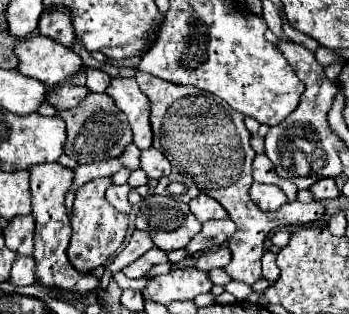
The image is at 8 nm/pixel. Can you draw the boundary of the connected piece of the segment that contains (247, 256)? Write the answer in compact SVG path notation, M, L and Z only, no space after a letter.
M137 71L135 75L141 91L151 101L151 127L153 127L153 147L163 151L163 155L171 161L173 169L191 175L195 185L201 193L217 199L229 213L229 217L237 225L237 233L229 239L229 249L233 253L231 263L225 267L225 273L233 281L241 281L253 285L259 281L261 275L261 257L263 257L263 243L269 231L275 227L285 225L301 225L301 223L315 223L321 221L325 209L317 203L285 203L277 211L261 211L249 197L249 187L253 183L251 177L251 163L255 157L253 147L249 145L251 133L243 123L243 115L233 111L223 99L203 91L199 87L177 85L145 71Z

